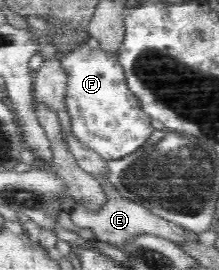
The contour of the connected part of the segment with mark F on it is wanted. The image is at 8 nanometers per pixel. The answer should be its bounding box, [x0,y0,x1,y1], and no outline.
[60,45,158,161]

